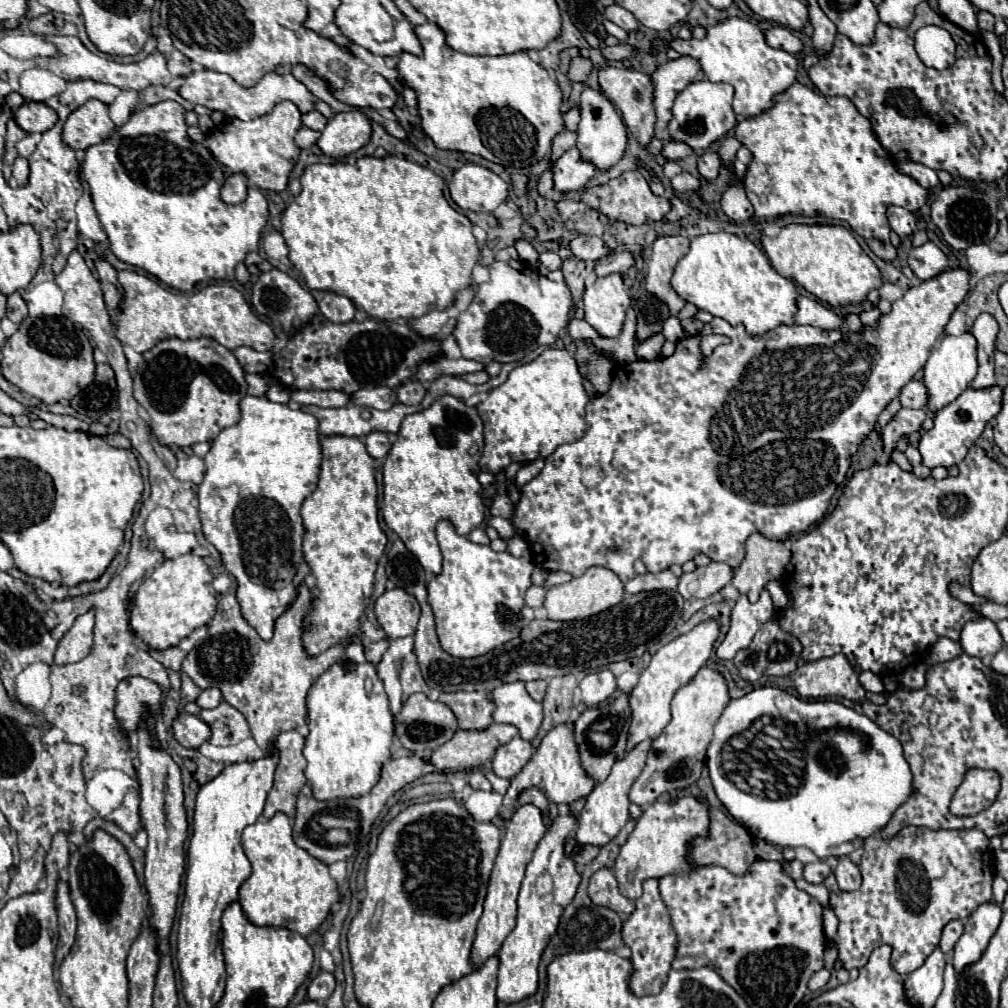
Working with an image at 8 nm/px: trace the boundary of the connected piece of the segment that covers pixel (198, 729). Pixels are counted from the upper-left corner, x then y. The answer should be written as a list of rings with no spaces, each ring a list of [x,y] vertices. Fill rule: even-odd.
[[[183,712],[173,720],[173,734],[175,740],[185,748],[199,748],[209,740],[211,728],[207,728],[207,724],[203,724],[203,720],[199,720],[197,716]]]

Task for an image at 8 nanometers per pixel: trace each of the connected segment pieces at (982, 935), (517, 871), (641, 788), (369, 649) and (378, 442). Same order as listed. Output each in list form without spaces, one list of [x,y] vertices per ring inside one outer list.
[[[995,902],[981,904],[965,920],[965,934],[959,938],[953,950],[953,968],[957,974],[963,972],[963,968],[975,964],[979,956],[983,956],[991,936],[999,928],[999,922],[1001,922],[1001,908]]]
[[[525,804],[521,808],[517,808],[517,812],[513,814],[513,818],[507,824],[507,832],[505,838],[501,842],[493,872],[491,872],[491,880],[489,880],[489,888],[487,888],[487,898],[485,898],[485,910],[483,916],[477,924],[477,936],[471,948],[471,966],[473,970],[481,968],[489,956],[495,956],[503,944],[503,940],[507,938],[507,934],[511,932],[511,928],[515,928],[515,916],[517,916],[517,892],[521,886],[521,880],[525,876],[525,868],[531,862],[531,856],[537,848],[537,844],[541,842],[541,838],[545,836],[547,828],[543,824],[541,812],[539,808],[535,808],[533,804]]]
[[[713,668],[699,670],[697,676],[687,686],[677,690],[671,702],[671,720],[665,726],[663,734],[657,740],[653,740],[647,766],[643,768],[641,776],[637,778],[629,792],[629,800],[633,804],[647,808],[661,794],[673,794],[677,790],[693,786],[699,780],[707,758],[707,746],[713,740],[713,726],[727,704],[729,704],[727,682]]]
[[[385,640],[371,642],[371,644],[363,644],[363,648],[365,648],[365,658],[367,658],[367,662],[371,662],[371,664],[379,664],[383,652],[387,650],[387,642],[385,642]]]
[[[371,432],[367,438],[365,438],[365,446],[367,446],[367,452],[371,454],[371,458],[385,458],[387,452],[391,450],[391,444],[389,444],[389,438],[387,434],[383,432]]]

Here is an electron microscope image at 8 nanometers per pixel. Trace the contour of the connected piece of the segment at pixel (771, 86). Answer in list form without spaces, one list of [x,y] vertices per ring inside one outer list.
[[[727,18],[725,22],[709,28],[703,40],[673,40],[671,48],[675,48],[681,56],[691,56],[701,64],[707,80],[711,82],[727,82],[735,88],[733,110],[739,116],[757,116],[771,108],[773,98],[785,92],[797,80],[797,60],[793,54],[785,50],[775,50],[765,42],[763,30],[757,24],[751,24],[741,18]]]

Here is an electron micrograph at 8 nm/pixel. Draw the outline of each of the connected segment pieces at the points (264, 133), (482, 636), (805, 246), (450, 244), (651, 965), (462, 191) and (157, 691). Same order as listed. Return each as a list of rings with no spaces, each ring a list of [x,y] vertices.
[[[279,102],[269,114],[243,122],[231,118],[229,122],[221,124],[215,132],[211,132],[205,140],[205,146],[221,162],[229,174],[245,174],[249,186],[257,186],[261,190],[283,192],[287,188],[289,174],[299,158],[299,148],[295,146],[295,134],[301,128],[301,112],[291,102]]]
[[[441,520],[437,524],[437,540],[443,554],[443,572],[429,580],[429,604],[435,614],[437,636],[441,648],[455,658],[477,658],[491,652],[497,646],[503,646],[507,640],[519,636],[525,626],[521,616],[521,608],[525,606],[525,590],[531,586],[531,572],[535,568],[531,558],[515,558],[509,552],[493,552],[489,546],[473,544],[465,536],[459,536],[449,520]]]
[[[789,224],[779,232],[777,238],[763,236],[763,246],[773,268],[781,276],[801,284],[809,294],[833,308],[861,304],[867,300],[871,290],[885,284],[875,262],[863,252],[855,236],[843,226]]]
[[[365,156],[365,158],[359,158],[357,164],[335,162],[335,164],[311,164],[311,166],[307,166],[303,176],[301,176],[301,194],[295,196],[293,202],[289,204],[289,208],[283,212],[281,224],[283,224],[281,234],[283,234],[287,248],[289,248],[289,260],[301,270],[305,284],[311,290],[331,290],[331,292],[337,292],[341,296],[347,296],[355,304],[357,310],[367,312],[367,316],[371,316],[371,318],[413,320],[413,318],[419,318],[419,316],[423,316],[431,310],[447,310],[453,304],[455,294],[473,284],[471,270],[477,264],[479,248],[477,248],[477,240],[471,232],[471,228],[473,228],[471,220],[465,214],[457,212],[447,202],[447,198],[443,196],[443,180],[433,170],[429,170],[421,164],[409,162],[405,158],[399,158],[399,156],[387,156],[387,158]]]
[[[647,880],[643,884],[643,896],[635,900],[635,912],[625,920],[623,924],[623,942],[631,948],[633,952],[633,976],[631,976],[631,990],[637,996],[647,996],[647,994],[657,994],[665,982],[667,982],[667,972],[671,970],[671,962],[675,958],[677,950],[677,936],[671,926],[671,916],[667,912],[667,906],[663,904],[659,896],[659,882],[657,880]]]
[[[465,164],[455,170],[449,192],[453,202],[463,210],[493,212],[501,202],[507,200],[509,186],[489,168],[479,164]]]
[[[141,676],[121,680],[117,686],[115,714],[125,732],[133,732],[143,718],[143,712],[159,712],[161,688]]]

